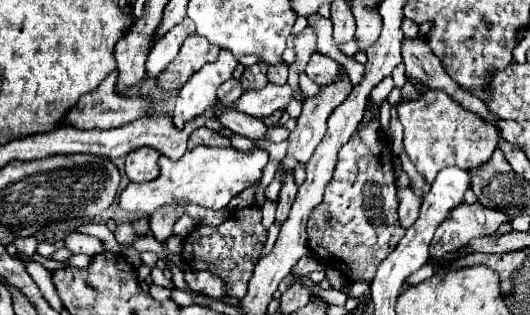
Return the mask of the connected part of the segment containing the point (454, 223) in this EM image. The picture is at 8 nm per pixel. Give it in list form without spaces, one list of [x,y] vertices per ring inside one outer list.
[[[459,204],[451,210],[451,214],[439,224],[433,242],[431,242],[431,256],[441,258],[449,252],[461,250],[473,238],[491,236],[497,232],[499,224],[505,222],[507,216],[499,210],[489,210],[483,204]]]

